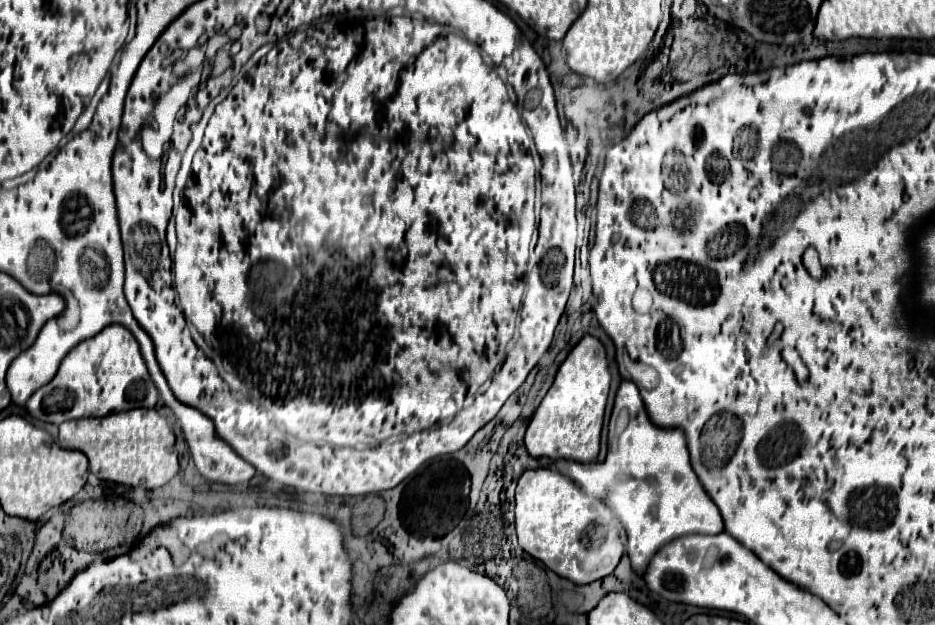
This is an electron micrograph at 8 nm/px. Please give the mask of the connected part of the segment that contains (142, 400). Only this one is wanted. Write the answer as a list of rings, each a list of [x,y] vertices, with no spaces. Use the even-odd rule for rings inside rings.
[[[111,324],[97,336],[83,340],[77,348],[73,348],[63,358],[55,378],[39,388],[27,400],[25,408],[41,422],[61,424],[65,420],[103,418],[133,408],[153,408],[157,398],[159,392],[149,378],[143,356],[139,354],[137,340],[123,326]]]

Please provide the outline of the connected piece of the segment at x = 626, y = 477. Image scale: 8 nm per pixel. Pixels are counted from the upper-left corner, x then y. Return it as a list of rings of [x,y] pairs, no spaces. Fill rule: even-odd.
[[[629,380],[621,382],[615,396],[615,412],[623,408],[629,412],[629,424],[617,440],[617,450],[607,452],[603,464],[593,464],[591,474],[571,474],[571,462],[565,460],[557,460],[555,466],[613,510],[627,530],[627,552],[633,570],[643,574],[649,558],[663,544],[683,534],[719,534],[723,532],[723,518],[689,464],[685,434],[655,426],[647,416],[637,386]]]

